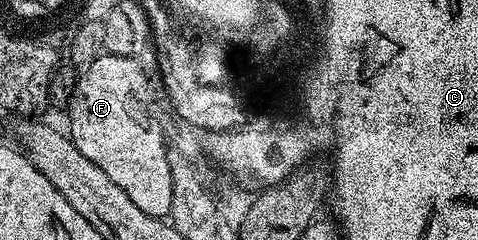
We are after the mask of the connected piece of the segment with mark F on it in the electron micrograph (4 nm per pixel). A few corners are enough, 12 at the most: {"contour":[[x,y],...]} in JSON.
{"contour":[[102,53],[68,99],[69,139],[152,218],[170,147],[137,58]]}

